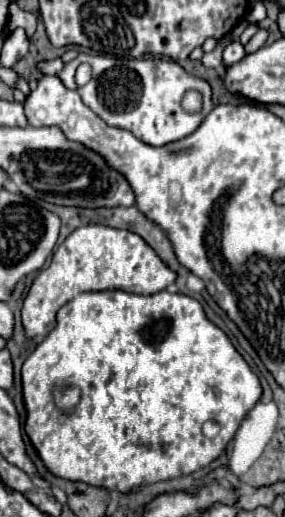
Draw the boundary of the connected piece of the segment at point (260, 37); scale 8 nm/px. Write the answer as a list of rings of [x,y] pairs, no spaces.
[[[259,28],[259,32],[247,42],[247,46],[245,46],[245,52],[247,54],[253,54],[253,52],[257,52],[265,42],[267,42],[267,36],[269,36],[269,32],[267,30],[263,30],[263,28]]]

